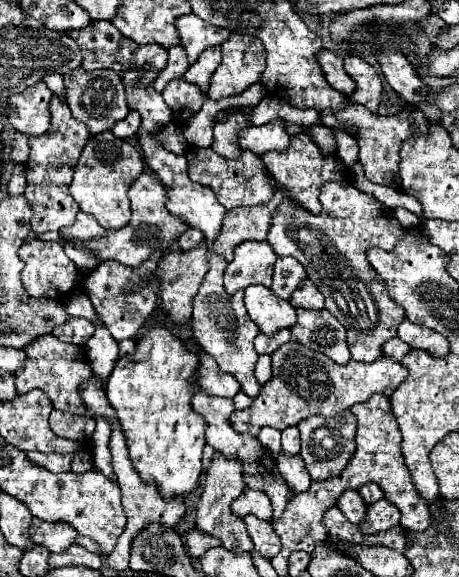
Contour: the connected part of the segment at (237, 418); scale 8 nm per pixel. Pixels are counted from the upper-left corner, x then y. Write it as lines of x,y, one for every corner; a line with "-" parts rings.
297,341
285,343
273,353
273,369
273,379
261,389
253,405
231,413
229,423
237,433
257,437
261,427
275,427
277,431
283,431
309,415
335,417
337,413
351,409
355,403
367,401
373,393
389,397
405,381
405,367
385,357
379,357
373,363
359,363
351,359
347,365
337,365
323,353
307,351

